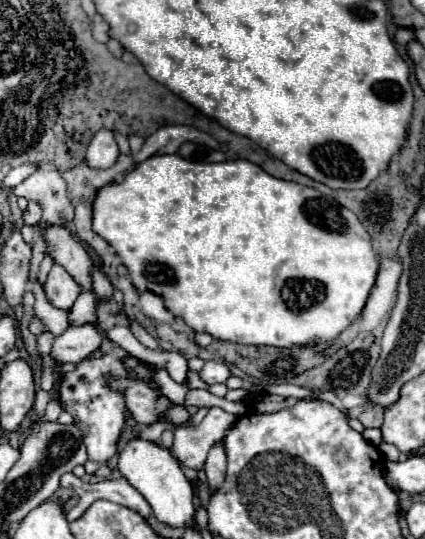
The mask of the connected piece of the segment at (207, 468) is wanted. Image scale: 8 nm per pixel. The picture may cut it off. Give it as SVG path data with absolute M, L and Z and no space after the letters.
M218 440L210 452L208 452L208 458L206 458L206 464L204 464L204 472L208 476L208 484L210 484L210 490L218 490L226 478L226 452L224 452L224 440Z

